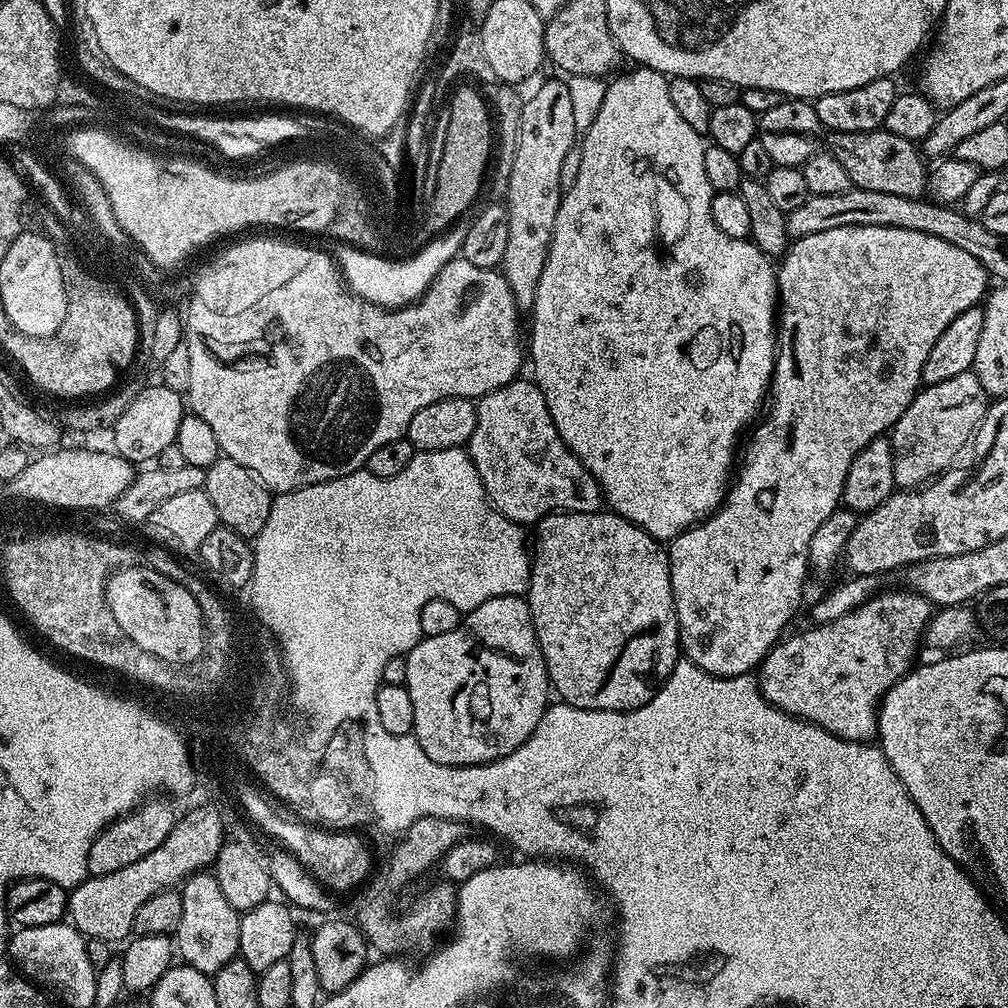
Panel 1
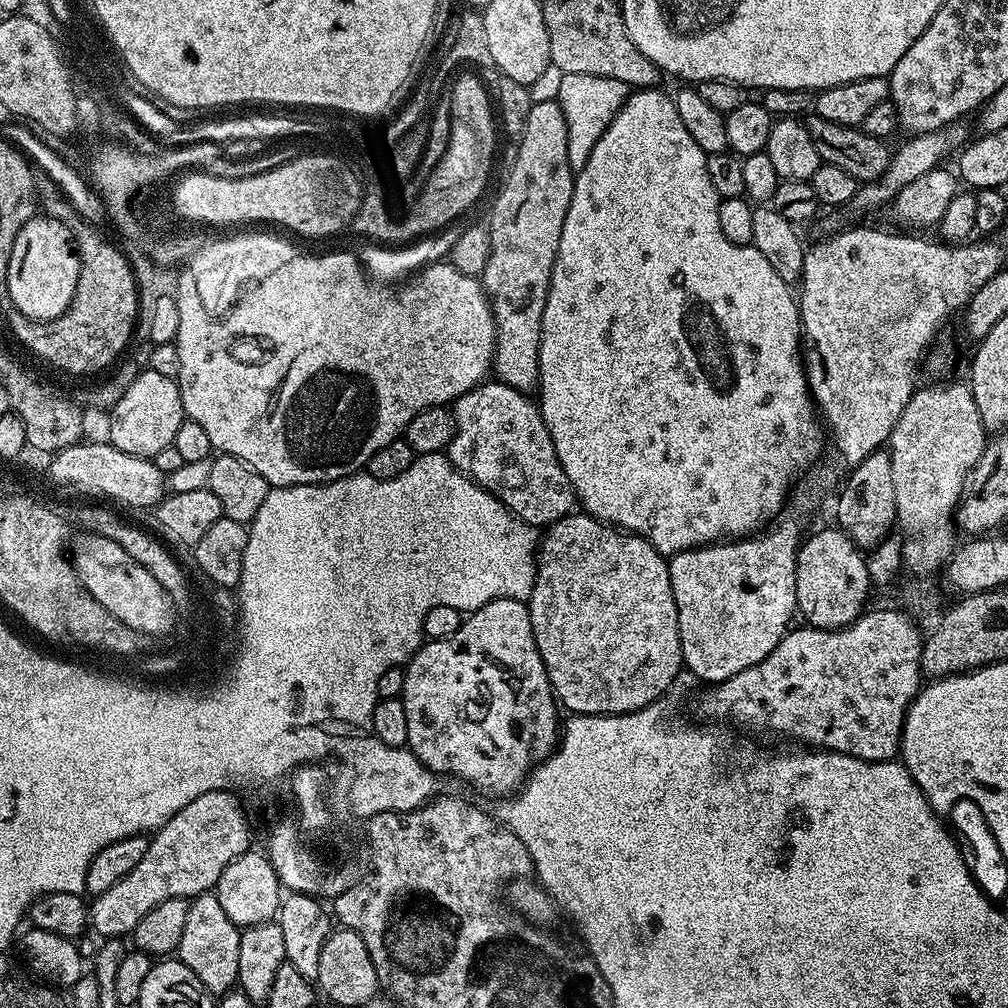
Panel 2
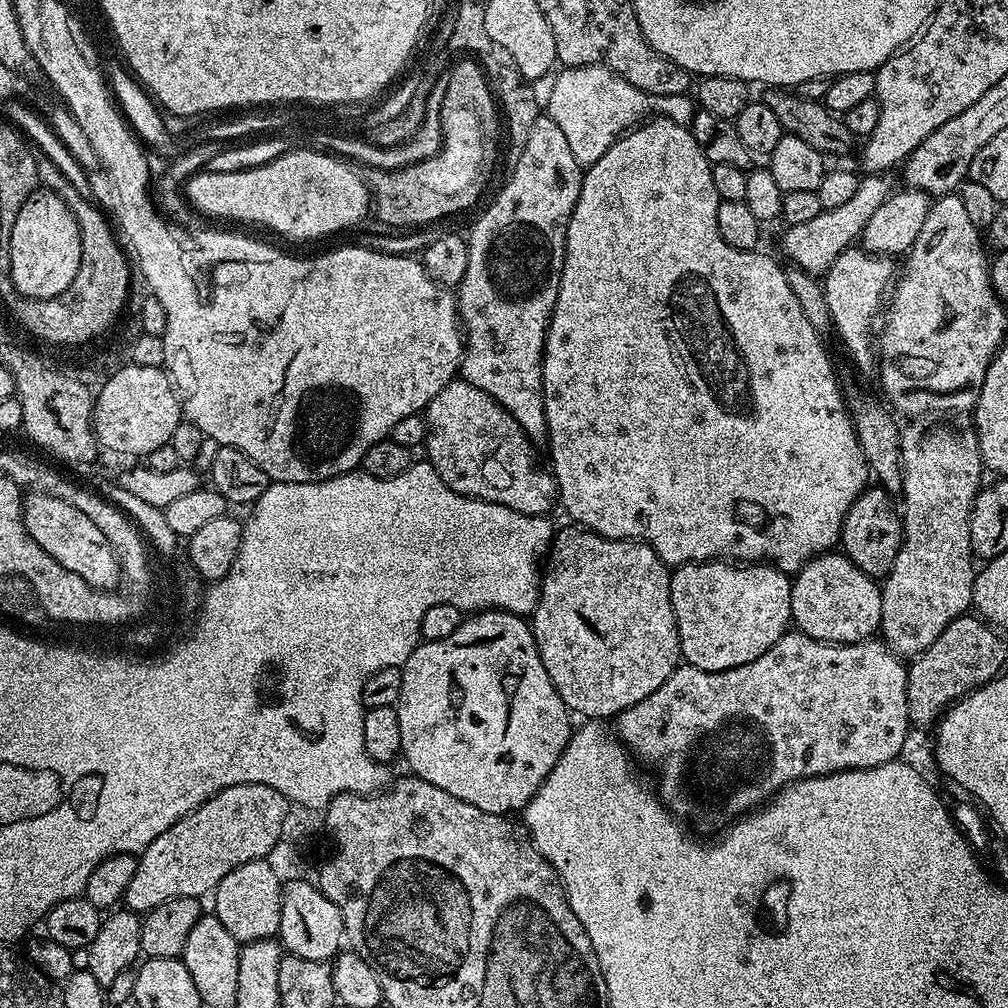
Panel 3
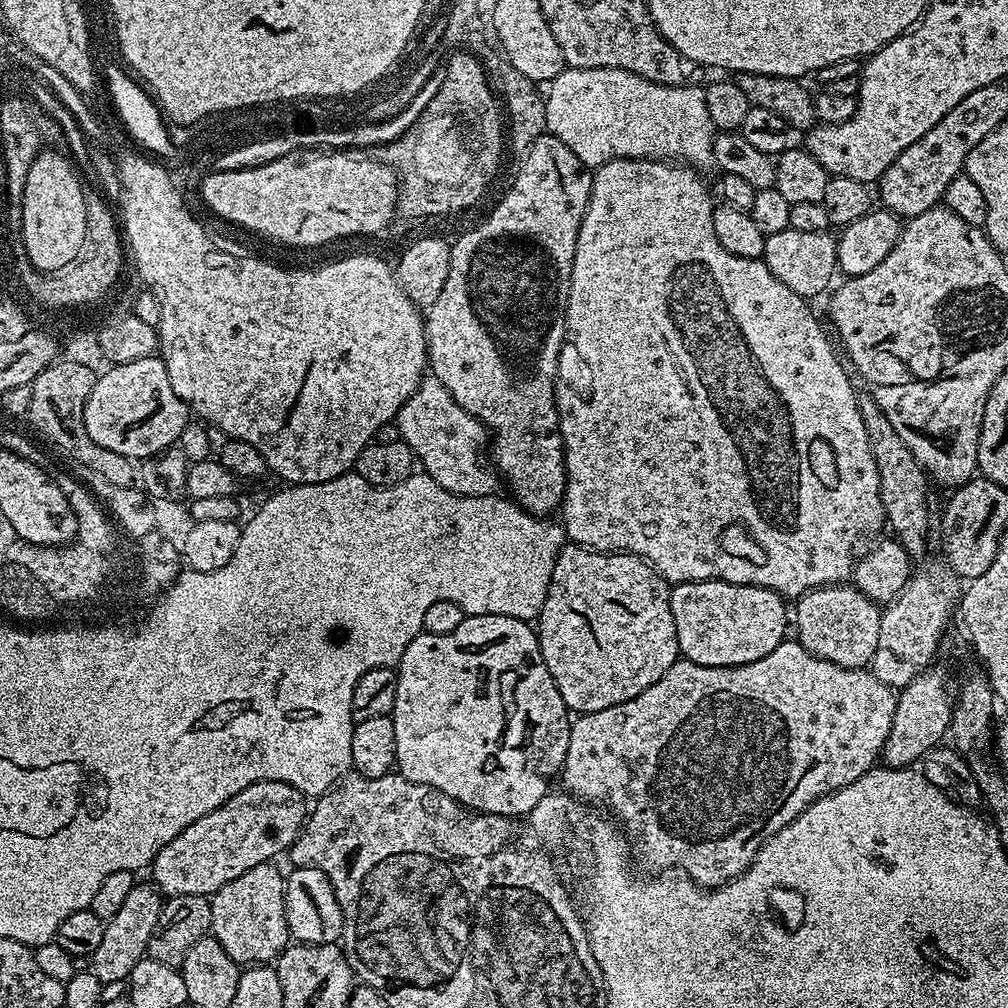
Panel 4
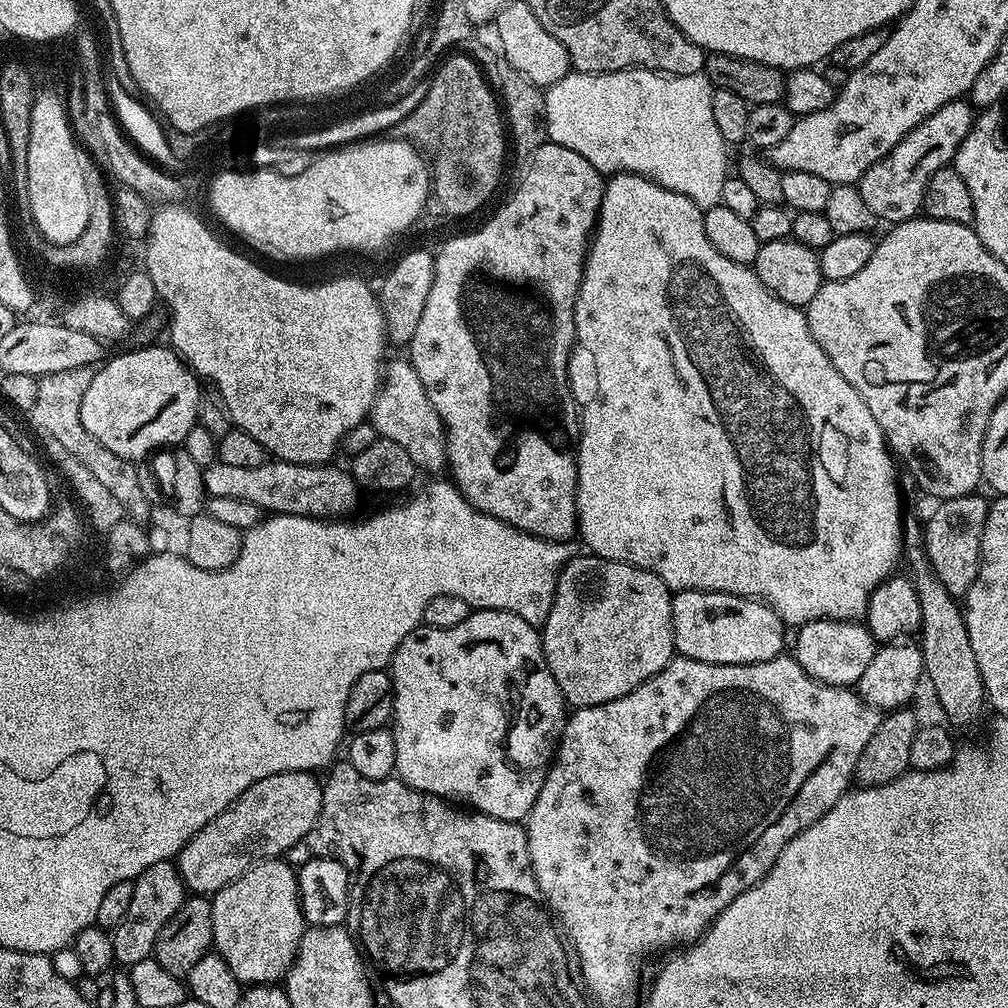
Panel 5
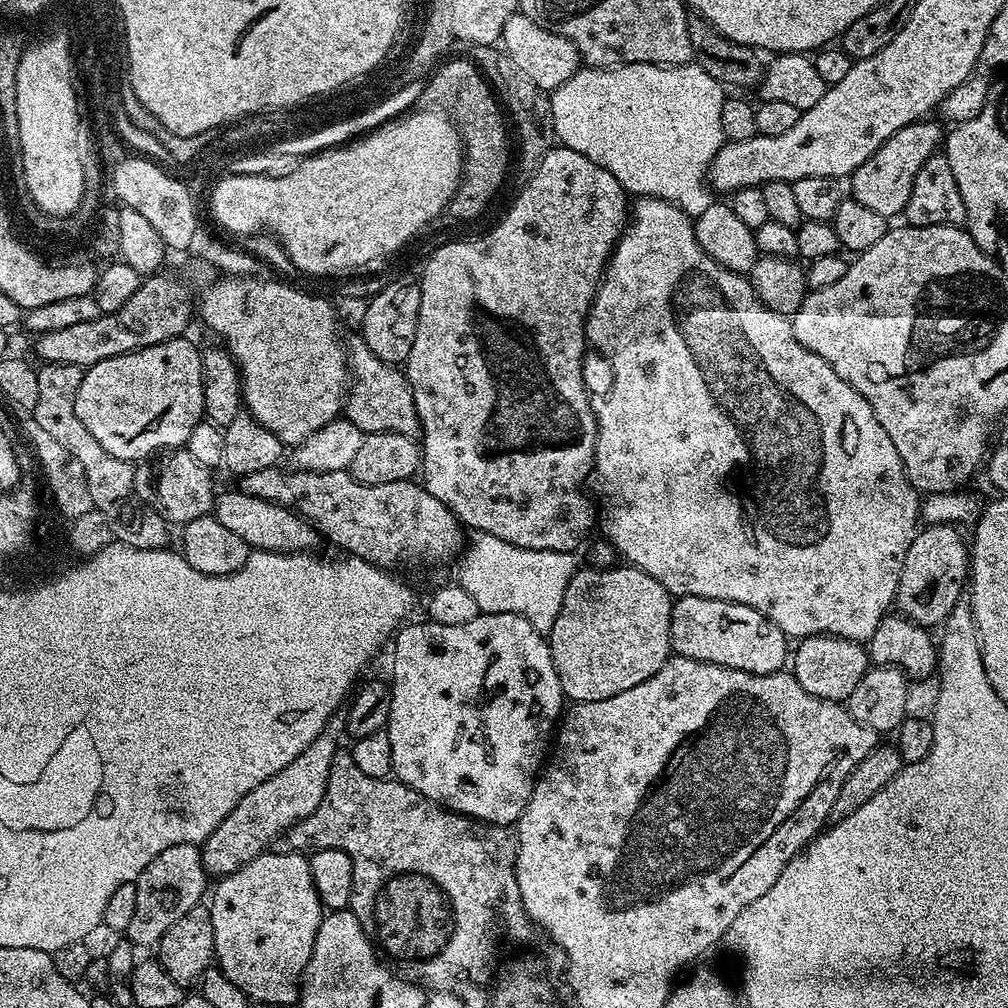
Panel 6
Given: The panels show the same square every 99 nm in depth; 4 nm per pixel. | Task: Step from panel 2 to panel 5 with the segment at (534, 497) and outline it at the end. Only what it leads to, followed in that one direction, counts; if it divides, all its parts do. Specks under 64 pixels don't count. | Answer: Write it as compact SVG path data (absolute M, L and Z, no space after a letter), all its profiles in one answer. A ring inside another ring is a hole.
M396 360L387 365L382 376L382 387L377 395L376 401L372 404L370 423L376 428L380 438L390 442L398 442L406 454L416 463L417 469L428 472L444 472L446 468L446 457L448 455L448 433L444 430L444 423L434 410L430 398L426 394L426 386L422 386L422 378L418 378L418 370L407 360Z

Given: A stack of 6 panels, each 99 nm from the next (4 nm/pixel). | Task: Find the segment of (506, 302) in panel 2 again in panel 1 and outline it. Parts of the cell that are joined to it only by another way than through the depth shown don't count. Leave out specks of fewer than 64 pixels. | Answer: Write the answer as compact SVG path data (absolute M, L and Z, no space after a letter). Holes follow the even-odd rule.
M563 79L548 80L532 97L529 95L525 99L520 123L520 141L516 144L516 151L510 156L512 169L508 172L508 200L506 199L508 237L502 271L516 299L517 309L531 309L534 302L538 278L542 278L542 266L546 266L548 261L548 247L558 218L558 206L562 195L562 166L566 162L566 154L570 154L570 150L577 147L577 144L578 133L574 126L574 110L570 103L568 85Z

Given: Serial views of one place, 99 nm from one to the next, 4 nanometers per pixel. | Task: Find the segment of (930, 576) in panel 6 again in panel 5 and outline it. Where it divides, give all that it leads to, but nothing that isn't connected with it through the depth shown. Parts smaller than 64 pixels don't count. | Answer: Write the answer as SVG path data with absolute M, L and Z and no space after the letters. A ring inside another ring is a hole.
M980 494L941 500L923 525L925 552L942 586L957 598L968 595L980 569L982 530L986 526L989 505L989 501L984 501Z

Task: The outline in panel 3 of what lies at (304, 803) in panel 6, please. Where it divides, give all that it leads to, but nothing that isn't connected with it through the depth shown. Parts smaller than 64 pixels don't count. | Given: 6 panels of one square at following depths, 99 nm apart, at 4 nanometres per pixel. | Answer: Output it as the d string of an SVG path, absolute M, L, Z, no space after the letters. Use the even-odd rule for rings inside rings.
M237 784L223 788L218 794L211 796L205 804L198 806L198 810L189 812L166 834L158 834L154 842L144 852L139 853L136 861L136 873L134 882L126 888L126 894L122 901L127 911L137 914L153 912L162 902L170 902L174 898L204 898L211 893L239 864L245 864L251 860L262 860L276 842L283 836L282 822L285 821L287 808L290 801L282 792L274 790L271 786L261 784Z

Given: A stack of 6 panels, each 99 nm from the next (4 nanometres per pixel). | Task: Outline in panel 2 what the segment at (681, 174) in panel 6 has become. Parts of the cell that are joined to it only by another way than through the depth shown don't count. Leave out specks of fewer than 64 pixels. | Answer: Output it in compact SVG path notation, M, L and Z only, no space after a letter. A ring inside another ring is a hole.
M563 74L559 79L554 96L562 106L562 114L566 114L566 154L573 170L579 170L586 166L590 150L620 113L630 89L614 78L598 78L594 74Z

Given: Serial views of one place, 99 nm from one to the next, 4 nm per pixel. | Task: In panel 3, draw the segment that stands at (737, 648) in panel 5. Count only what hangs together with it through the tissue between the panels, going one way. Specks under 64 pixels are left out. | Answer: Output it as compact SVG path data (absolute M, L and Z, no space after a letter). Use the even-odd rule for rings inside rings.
M723 559L689 562L671 573L670 598L678 626L680 655L698 670L721 672L754 662L789 631L789 573L767 562L737 566Z

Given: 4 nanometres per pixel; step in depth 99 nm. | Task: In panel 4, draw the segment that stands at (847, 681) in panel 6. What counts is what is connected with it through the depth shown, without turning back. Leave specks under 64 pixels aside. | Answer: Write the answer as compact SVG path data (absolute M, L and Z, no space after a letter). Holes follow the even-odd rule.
M851 583L827 584L825 588L813 588L795 601L795 639L810 654L826 662L834 662L840 668L868 668L878 650L878 626L880 625L881 605L868 600Z

